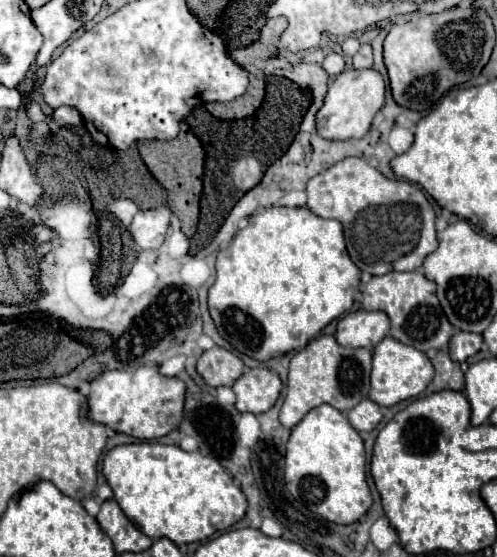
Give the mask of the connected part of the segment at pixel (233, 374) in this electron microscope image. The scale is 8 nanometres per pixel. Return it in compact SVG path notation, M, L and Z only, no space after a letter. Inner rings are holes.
M213 347L205 351L197 361L197 371L209 387L233 385L245 371L243 361L223 347Z

